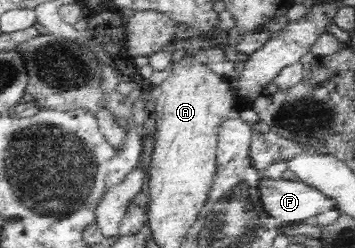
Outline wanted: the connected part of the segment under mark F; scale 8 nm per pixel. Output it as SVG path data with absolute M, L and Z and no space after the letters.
M263 177L260 180L261 199L264 210L279 224L297 224L313 218L317 214L339 209L338 201L330 198L329 195L317 190L317 188L303 182L291 182L285 179L271 179Z

